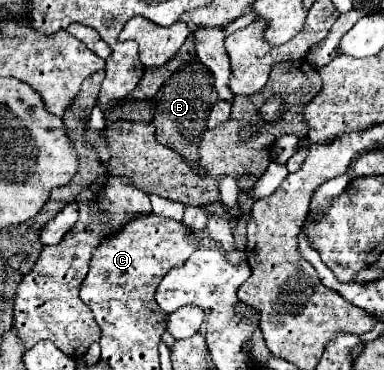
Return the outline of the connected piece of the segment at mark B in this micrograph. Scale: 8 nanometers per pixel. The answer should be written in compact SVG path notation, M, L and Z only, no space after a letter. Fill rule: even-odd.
M192 59L192 63L186 63L184 67L180 67L180 71L176 71L176 75L172 75L172 79L168 79L164 87L160 87L154 99L156 113L152 123L156 127L156 141L164 147L174 149L194 171L200 171L198 145L206 131L210 109L216 101L218 101L218 95L214 89L212 73L206 71L206 67L198 59Z

